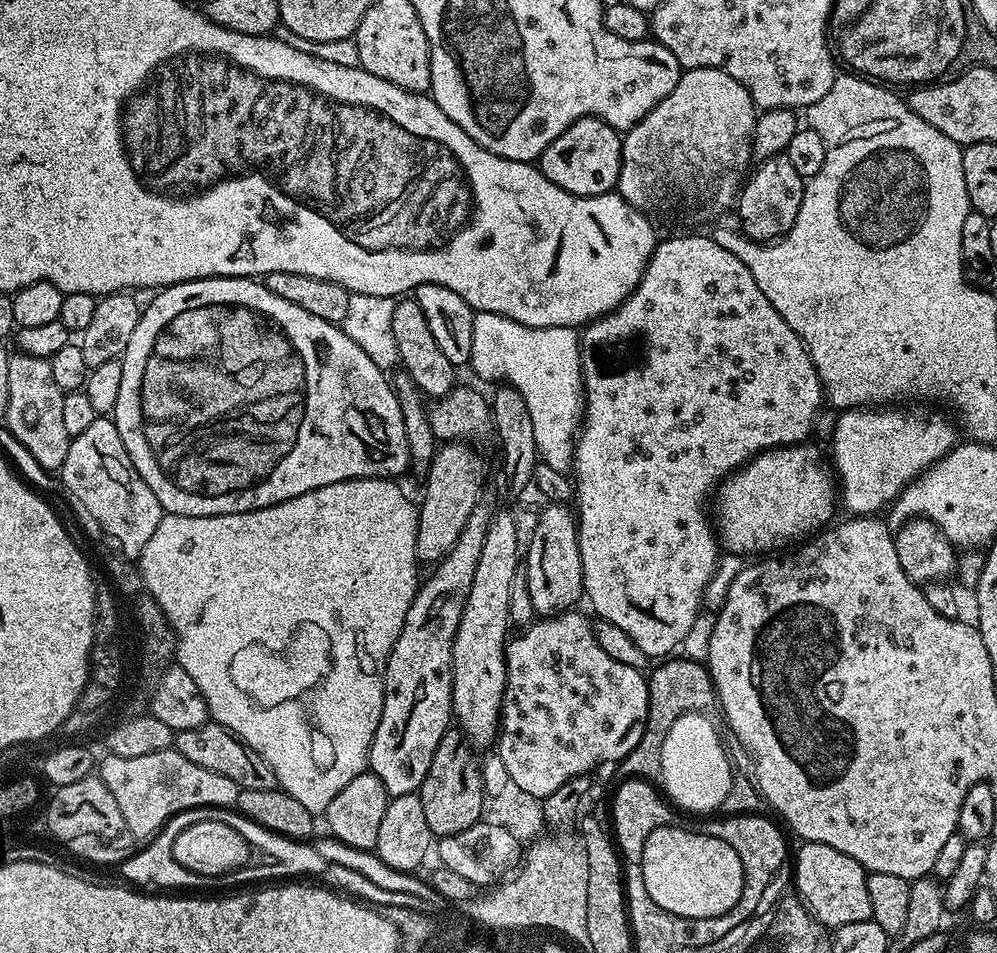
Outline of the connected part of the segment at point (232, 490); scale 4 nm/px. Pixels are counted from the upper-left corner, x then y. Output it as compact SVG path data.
M209 276L206 280L183 280L180 284L169 284L167 288L157 291L156 296L149 304L143 305L140 321L134 334L130 338L130 346L126 346L122 357L122 386L118 390L118 402L114 419L118 426L118 434L122 434L122 446L126 446L126 454L130 454L130 462L134 462L134 470L154 490L154 498L164 507L165 513L174 516L225 516L226 514L242 514L243 512L253 512L266 506L274 506L278 502L286 502L290 498L298 498L310 490L318 490L322 486L330 486L334 482L368 482L373 478L400 478L405 471L410 468L412 455L406 442L406 426L402 426L402 410L396 397L396 392L392 389L389 377L386 372L380 369L370 360L370 357L361 346L350 339L345 334L341 325L322 322L322 318L314 318L314 314L302 310L302 306L294 306L294 302L286 302L286 298L278 298L278 294L270 294L266 286L259 279L245 278L243 276Z

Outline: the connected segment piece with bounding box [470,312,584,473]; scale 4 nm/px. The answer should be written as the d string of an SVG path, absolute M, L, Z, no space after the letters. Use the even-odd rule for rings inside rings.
M476 312L474 339L470 342L470 368L482 379L506 381L507 387L522 394L530 410L530 418L534 421L534 442L539 459L567 473L574 464L574 445L584 419L584 369L580 366L580 337L577 329L566 326L522 326L522 322L514 322L502 314Z

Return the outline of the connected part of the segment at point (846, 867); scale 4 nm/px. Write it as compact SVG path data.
M825 844L799 845L796 852L796 888L799 899L807 911L818 918L818 922L829 930L850 926L854 922L866 922L872 918L870 894L866 894L868 873L850 854L834 850L834 846Z

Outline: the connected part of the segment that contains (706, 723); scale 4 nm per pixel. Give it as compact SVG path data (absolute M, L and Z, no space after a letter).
M716 693L712 696L712 704L704 704L704 708L680 708L680 712L672 716L672 724L664 728L664 736L660 736L660 748L656 748L656 752L640 752L640 764L636 764L636 760L630 757L636 756L636 751L632 750L627 758L619 763L619 775L650 781L675 807L680 806L690 812L710 812L716 808L714 811L717 811L728 796L732 776L729 772L730 762L720 738L719 724L722 724L722 712Z

